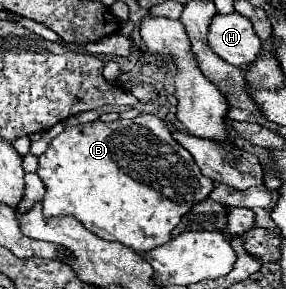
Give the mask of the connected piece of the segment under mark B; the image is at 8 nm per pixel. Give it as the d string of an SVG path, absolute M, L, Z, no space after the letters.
M142 112L132 120L120 118L110 124L96 120L88 124L66 126L62 134L50 140L38 162L36 172L46 186L42 200L42 214L46 218L74 216L92 234L104 240L120 242L136 252L146 252L168 242L170 232L178 226L182 216L188 214L194 204L206 200L214 190L214 182L200 174L200 168L196 166L190 152L182 148L166 124L150 112Z

